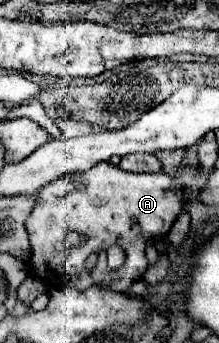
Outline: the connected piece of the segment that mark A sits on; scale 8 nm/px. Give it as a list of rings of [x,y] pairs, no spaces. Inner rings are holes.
[[[109,162],[96,164],[95,168],[86,171],[85,174],[79,176],[63,176],[59,180],[53,180],[51,184],[47,184],[47,188],[43,188],[37,194],[37,206],[31,212],[29,220],[27,220],[27,232],[29,232],[29,240],[31,240],[31,262],[33,262],[33,270],[35,276],[39,276],[43,282],[47,284],[75,284],[79,290],[85,290],[91,284],[111,284],[113,282],[113,290],[115,292],[127,292],[129,286],[135,280],[141,280],[147,270],[147,261],[143,261],[143,250],[145,244],[155,238],[155,236],[165,236],[169,232],[169,228],[173,226],[173,222],[177,220],[177,216],[181,212],[185,212],[187,202],[185,202],[185,186],[181,186],[175,178],[171,178],[165,172],[157,172],[157,174],[133,174],[133,172],[125,172],[119,166],[113,166]],[[69,230],[75,230],[79,234],[85,236],[85,242],[81,244],[81,248],[69,250],[63,246],[63,238]],[[109,246],[121,246],[127,252],[127,266],[115,270],[107,268],[107,248]],[[89,254],[97,254],[97,266],[93,268],[93,272],[87,274],[85,270],[85,260]]]

